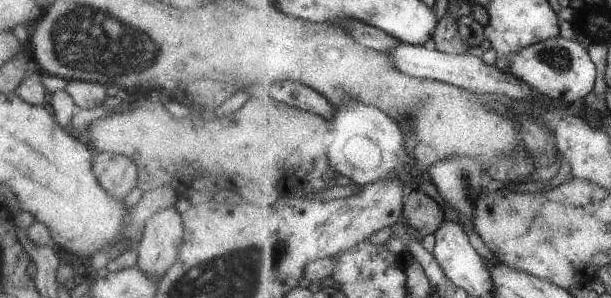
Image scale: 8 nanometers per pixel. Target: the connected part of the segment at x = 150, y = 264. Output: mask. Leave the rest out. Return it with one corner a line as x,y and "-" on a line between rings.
174,207
153,208
152,216
145,221
142,238
136,244
136,266
159,282
176,260
182,234
180,214

